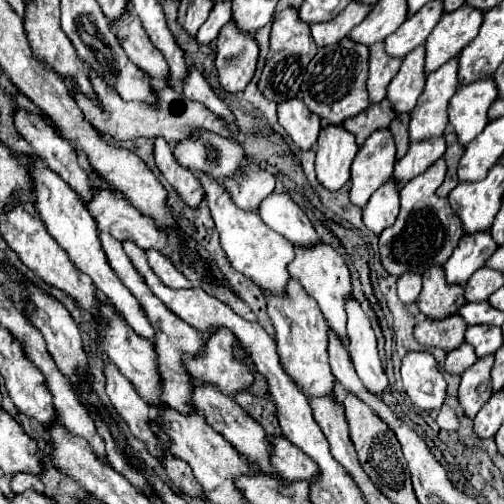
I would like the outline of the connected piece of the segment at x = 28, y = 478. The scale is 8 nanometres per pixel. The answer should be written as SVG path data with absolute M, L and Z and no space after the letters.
M17 474L11 482L11 488L13 488L15 494L19 494L23 490L37 490L39 494L45 492L45 486L43 486L41 478L35 476L35 474Z

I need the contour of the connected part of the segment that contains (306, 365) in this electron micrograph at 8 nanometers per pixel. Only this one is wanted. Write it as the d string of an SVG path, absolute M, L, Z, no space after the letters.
M291 278L287 296L275 298L267 296L267 310L269 318L275 326L275 344L277 354L281 360L281 366L285 374L301 388L301 392L307 398L321 398L321 396L333 396L335 378L329 370L329 356L327 356L327 340L329 340L329 326L313 298L305 294L305 290Z

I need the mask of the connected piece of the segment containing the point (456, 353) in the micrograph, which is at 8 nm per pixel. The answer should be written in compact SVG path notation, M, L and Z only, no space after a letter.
M463 342L457 350L451 350L447 354L447 360L445 360L445 370L449 374L455 374L455 376L461 376L469 366L473 366L473 362L477 362L477 356L473 352L473 346L469 346L467 342Z

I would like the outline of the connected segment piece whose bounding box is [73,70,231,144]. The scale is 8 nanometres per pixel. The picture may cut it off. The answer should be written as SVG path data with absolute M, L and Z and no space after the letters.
M91 70L91 82L93 82L93 90L95 90L95 94L97 94L97 98L99 98L99 102L101 102L103 108L93 106L93 102L85 94L81 94L81 92L77 92L73 96L75 96L77 104L83 110L83 116L89 122L93 122L93 126L101 134L109 134L115 140L133 140L133 138L139 138L139 136L143 136L143 138L157 138L157 136L161 136L161 138L165 138L167 142L173 144L173 142L179 142L179 140L187 138L191 134L191 130L197 130L197 128L207 128L207 130L211 130L215 134L231 138L221 118L217 118L215 114L211 114L199 102L187 100L181 92L175 92L173 88L169 88L161 80L157 80L153 84L155 94L157 94L157 108L145 106L143 102L125 102L125 100L121 100L121 96L115 92L115 88L111 88L109 84L105 84L97 76L97 72L93 72L93 70Z

